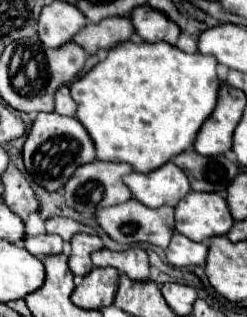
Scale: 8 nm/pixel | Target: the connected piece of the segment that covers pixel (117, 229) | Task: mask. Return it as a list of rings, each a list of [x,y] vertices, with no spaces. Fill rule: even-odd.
[[[134,198],[124,202],[124,204],[118,204],[118,206],[96,210],[96,218],[98,218],[98,224],[104,228],[104,232],[110,238],[114,238],[118,244],[124,244],[124,246],[132,246],[136,242],[150,242],[154,246],[166,248],[170,238],[176,232],[176,228],[174,228],[174,208],[162,206],[158,210],[150,210],[148,206],[144,206],[142,202],[138,202]]]

